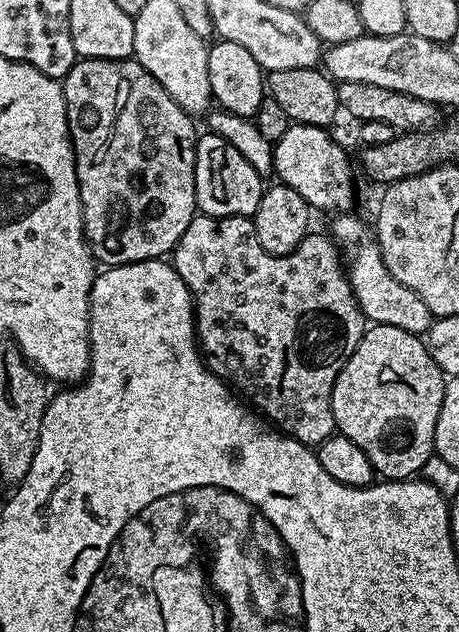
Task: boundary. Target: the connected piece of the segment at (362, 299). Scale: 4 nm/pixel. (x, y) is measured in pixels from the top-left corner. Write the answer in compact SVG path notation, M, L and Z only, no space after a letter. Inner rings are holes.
M340 212L333 218L336 219L332 222L330 234L342 251L348 282L352 285L356 303L360 305L365 319L378 326L393 326L411 334L427 335L433 324L434 315L430 308L426 308L418 292L410 292L406 284L398 284L398 280L390 276L390 268L386 268L373 227L369 223L367 226L356 212Z

